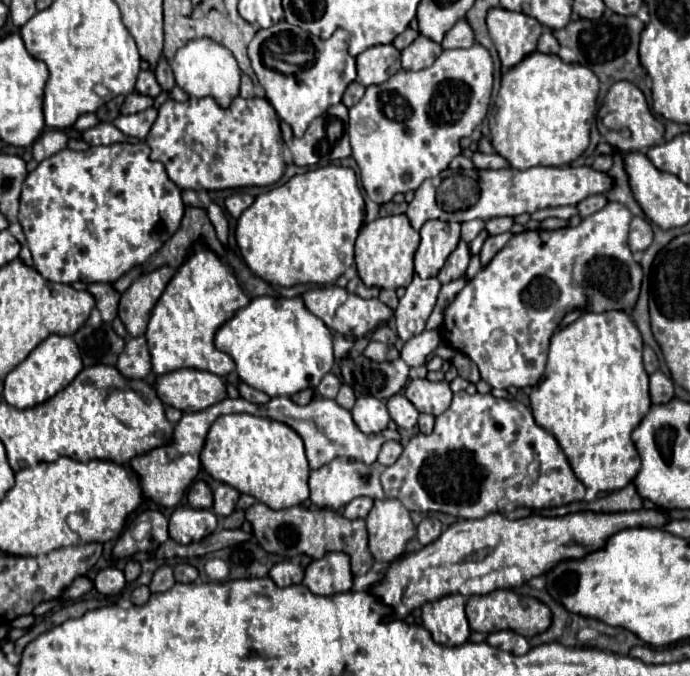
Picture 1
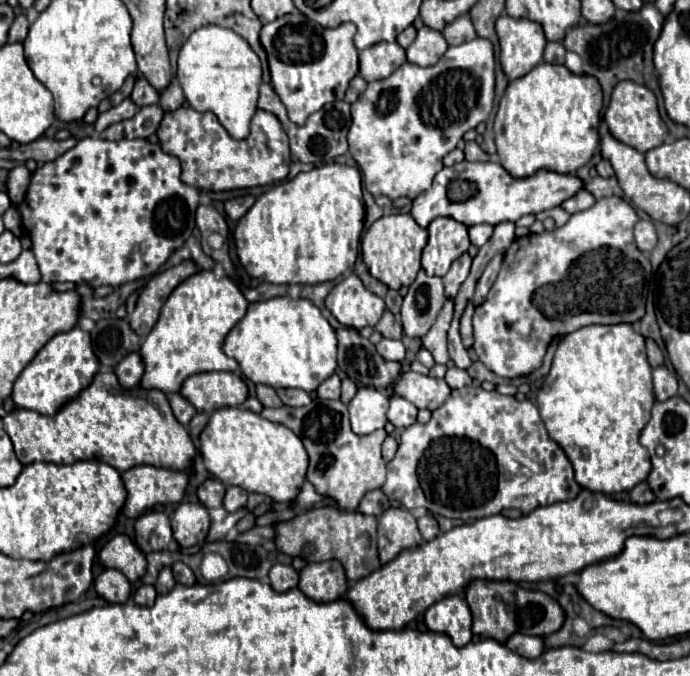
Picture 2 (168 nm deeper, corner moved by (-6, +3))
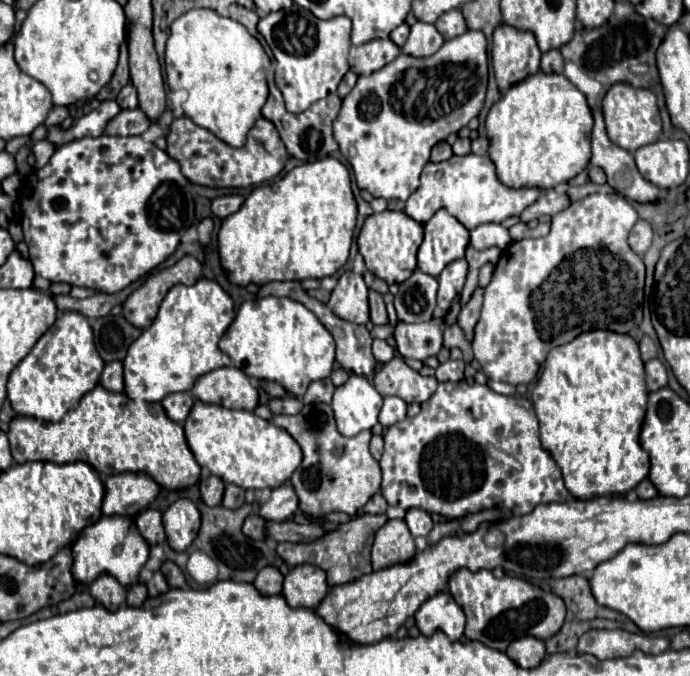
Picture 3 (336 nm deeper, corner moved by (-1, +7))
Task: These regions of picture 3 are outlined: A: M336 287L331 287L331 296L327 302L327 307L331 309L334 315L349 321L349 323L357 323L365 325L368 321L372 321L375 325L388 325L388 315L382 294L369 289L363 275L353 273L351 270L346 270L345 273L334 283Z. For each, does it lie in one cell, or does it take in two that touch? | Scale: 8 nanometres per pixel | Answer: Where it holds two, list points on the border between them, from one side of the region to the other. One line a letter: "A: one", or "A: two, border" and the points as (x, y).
A: two, border (369, 289), (367, 299), (368, 313), (371, 320)

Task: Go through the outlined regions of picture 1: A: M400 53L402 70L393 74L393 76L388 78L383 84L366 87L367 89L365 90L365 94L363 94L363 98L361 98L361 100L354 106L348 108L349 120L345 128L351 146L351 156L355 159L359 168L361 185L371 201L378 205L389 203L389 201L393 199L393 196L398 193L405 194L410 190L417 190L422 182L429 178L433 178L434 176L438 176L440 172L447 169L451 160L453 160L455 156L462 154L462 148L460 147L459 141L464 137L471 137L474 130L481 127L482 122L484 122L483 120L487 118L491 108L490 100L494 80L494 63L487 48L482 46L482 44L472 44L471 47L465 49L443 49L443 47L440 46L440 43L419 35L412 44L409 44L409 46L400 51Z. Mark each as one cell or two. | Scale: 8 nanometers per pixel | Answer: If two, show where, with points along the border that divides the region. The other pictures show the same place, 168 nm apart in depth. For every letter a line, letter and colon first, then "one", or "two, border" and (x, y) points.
A: two, border (444, 49), (427, 67), (418, 70), (402, 70)

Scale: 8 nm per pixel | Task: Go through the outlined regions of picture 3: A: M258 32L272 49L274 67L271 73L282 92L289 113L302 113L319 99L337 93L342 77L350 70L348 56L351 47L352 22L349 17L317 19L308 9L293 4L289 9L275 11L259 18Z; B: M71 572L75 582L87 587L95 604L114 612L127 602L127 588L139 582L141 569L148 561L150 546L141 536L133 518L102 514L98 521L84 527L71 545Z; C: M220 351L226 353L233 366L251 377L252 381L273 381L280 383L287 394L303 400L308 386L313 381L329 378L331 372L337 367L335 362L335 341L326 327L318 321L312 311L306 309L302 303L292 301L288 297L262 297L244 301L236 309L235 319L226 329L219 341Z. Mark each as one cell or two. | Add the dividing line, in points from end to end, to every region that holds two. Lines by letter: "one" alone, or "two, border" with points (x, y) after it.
A: one
B: two, border (87, 587), (100, 574), (107, 573), (126, 588)
C: one

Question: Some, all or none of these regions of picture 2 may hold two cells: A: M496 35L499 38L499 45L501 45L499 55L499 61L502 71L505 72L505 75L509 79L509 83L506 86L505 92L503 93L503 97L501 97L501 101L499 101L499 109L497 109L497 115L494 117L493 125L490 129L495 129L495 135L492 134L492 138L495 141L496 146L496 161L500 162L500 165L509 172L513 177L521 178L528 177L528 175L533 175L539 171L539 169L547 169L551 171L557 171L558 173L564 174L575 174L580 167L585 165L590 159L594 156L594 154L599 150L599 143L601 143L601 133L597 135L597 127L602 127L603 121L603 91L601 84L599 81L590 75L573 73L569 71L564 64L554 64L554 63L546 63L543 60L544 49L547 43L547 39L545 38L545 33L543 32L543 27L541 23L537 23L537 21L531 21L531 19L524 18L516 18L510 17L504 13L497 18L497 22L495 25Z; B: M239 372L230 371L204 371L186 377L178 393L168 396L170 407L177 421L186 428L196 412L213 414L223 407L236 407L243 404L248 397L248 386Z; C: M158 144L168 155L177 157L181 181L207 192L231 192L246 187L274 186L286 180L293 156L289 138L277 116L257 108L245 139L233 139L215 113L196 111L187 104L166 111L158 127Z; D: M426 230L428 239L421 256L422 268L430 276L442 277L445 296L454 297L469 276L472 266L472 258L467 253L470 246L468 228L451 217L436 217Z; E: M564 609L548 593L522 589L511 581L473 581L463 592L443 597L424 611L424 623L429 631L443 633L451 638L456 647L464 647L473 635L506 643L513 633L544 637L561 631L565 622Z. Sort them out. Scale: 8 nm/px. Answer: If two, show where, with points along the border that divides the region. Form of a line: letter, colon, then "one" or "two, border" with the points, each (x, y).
A: two, border (543, 61), (522, 75), (509, 80)
B: two, border (178, 393), (188, 401), (197, 411)
C: one
D: two, border (466, 252), (463, 252), (450, 265), (442, 277)
E: two, border (463, 595), (470, 610), (471, 631), (474, 634)

